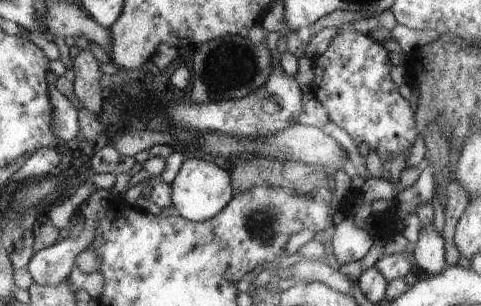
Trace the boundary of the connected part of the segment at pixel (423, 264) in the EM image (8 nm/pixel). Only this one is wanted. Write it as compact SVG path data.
M434 222L422 224L414 250L415 262L429 276L438 276L450 266L446 264L446 242Z

